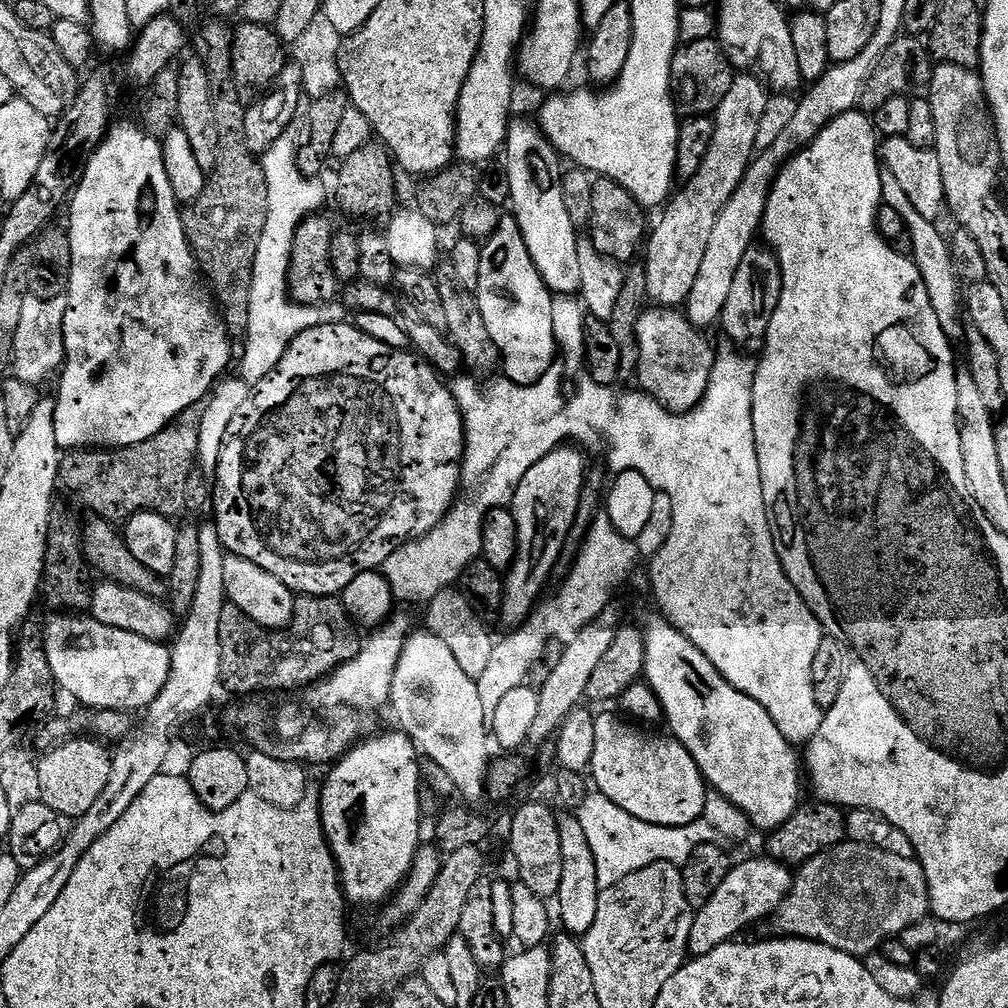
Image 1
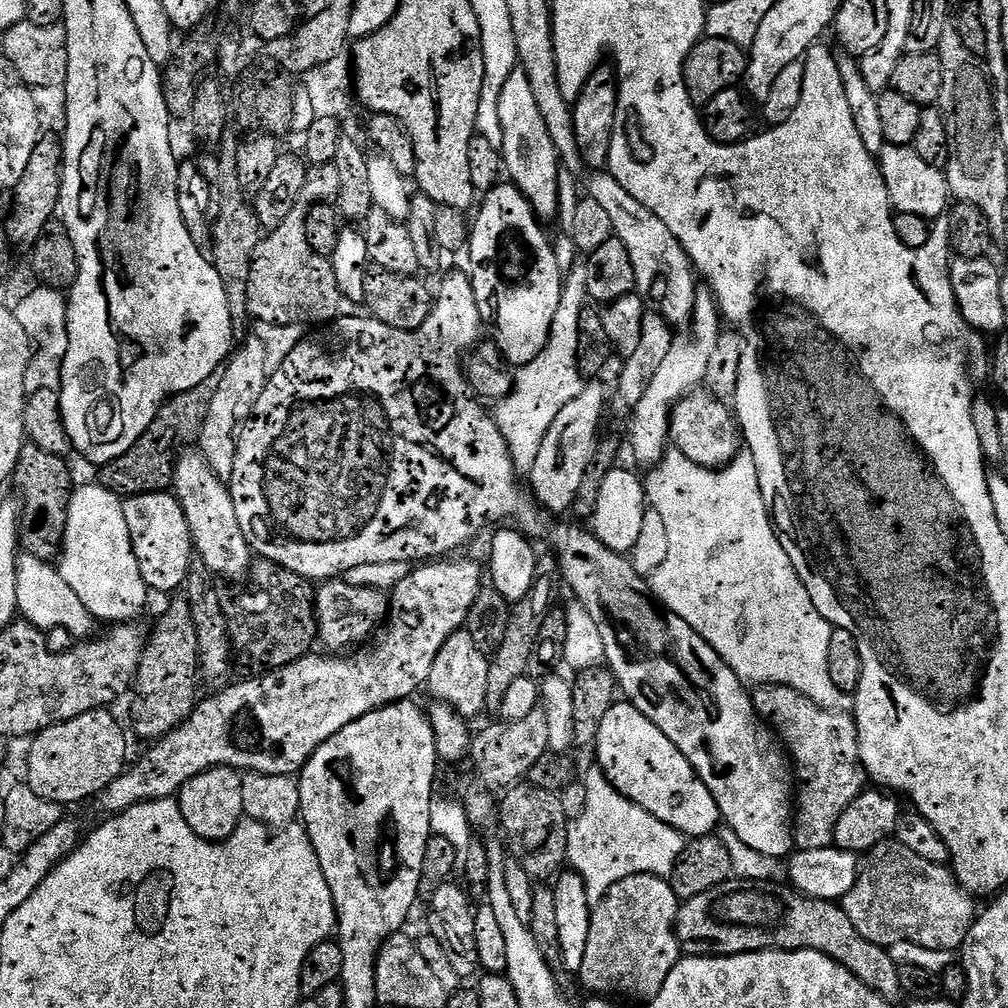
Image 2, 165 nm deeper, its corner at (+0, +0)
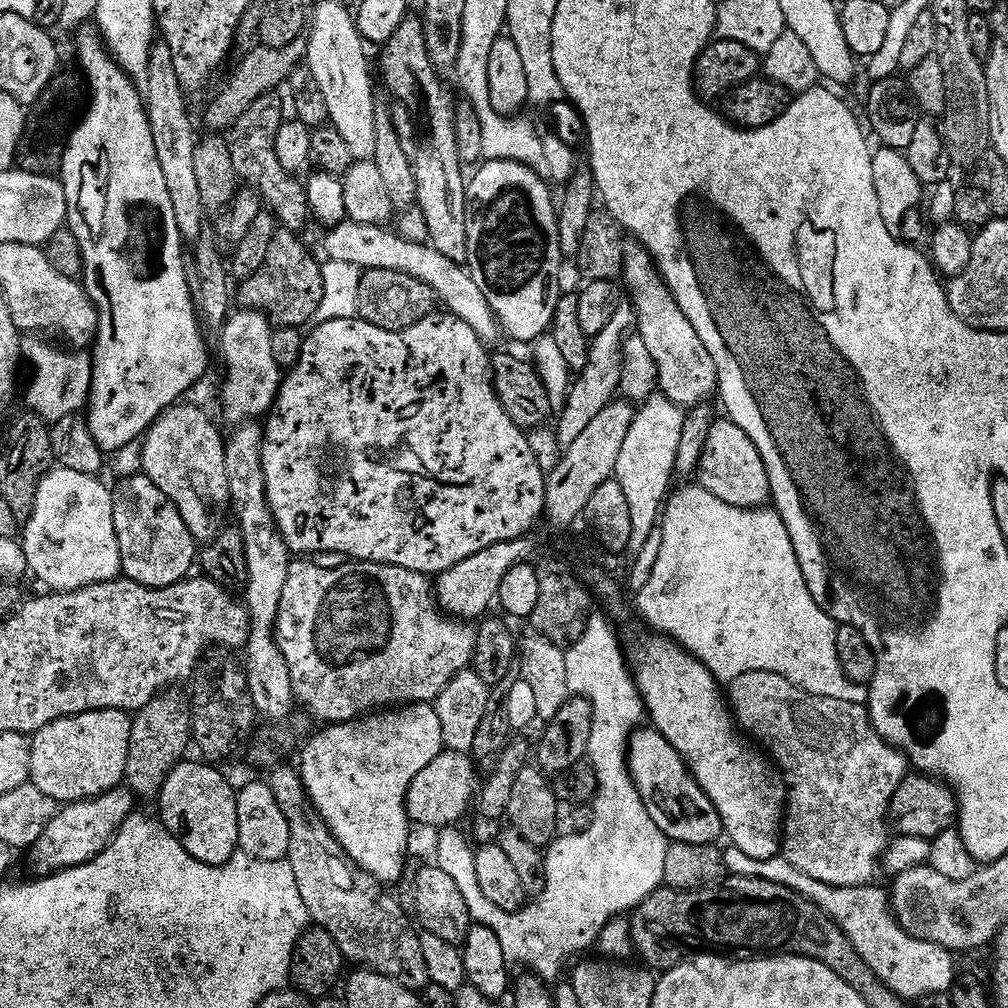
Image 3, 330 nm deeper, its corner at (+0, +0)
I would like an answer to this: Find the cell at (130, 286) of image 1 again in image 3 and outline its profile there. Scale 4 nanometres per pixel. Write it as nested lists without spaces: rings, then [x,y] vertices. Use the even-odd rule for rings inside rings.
[[[81,27],[76,38],[84,67],[82,76],[87,91],[92,91],[92,105],[88,113],[87,108],[83,113],[84,121],[69,135],[62,183],[68,203],[66,227],[82,246],[82,283],[100,316],[92,360],[90,356],[92,393],[88,396],[86,419],[101,452],[111,454],[130,447],[136,439],[137,443],[167,408],[187,397],[184,395],[208,372],[208,344],[193,304],[193,285],[188,285],[184,273],[186,243],[174,218],[165,175],[154,148],[145,97],[120,68],[95,27]]]

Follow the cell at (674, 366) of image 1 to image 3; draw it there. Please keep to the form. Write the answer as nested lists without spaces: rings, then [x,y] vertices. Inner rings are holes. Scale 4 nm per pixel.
[[[727,418],[713,419],[709,426],[706,446],[702,450],[699,478],[699,487],[705,488],[707,492],[714,494],[714,498],[735,508],[763,509],[772,494],[768,471],[762,462],[762,454],[758,454],[758,446],[750,442],[746,430]]]

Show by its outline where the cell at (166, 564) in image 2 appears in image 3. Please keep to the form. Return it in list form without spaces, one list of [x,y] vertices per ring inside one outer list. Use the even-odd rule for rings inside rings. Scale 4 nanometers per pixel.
[[[143,474],[132,476],[114,488],[114,530],[120,551],[120,571],[127,579],[147,588],[174,586],[185,579],[198,560],[198,541],[190,534],[178,506]]]

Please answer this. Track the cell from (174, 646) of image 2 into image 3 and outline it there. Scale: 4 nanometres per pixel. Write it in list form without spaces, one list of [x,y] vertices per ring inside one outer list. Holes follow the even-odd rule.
[[[169,690],[140,709],[131,717],[130,754],[126,762],[124,778],[127,787],[136,798],[141,796],[159,797],[160,787],[171,774],[173,768],[185,759],[192,739],[192,713],[187,699],[179,696],[179,691]]]

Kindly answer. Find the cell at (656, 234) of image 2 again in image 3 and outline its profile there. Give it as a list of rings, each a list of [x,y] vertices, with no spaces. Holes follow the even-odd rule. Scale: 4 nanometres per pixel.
[[[635,242],[624,245],[622,284],[626,292],[628,287],[628,292],[632,295],[630,304],[634,309],[634,324],[638,335],[642,342],[646,342],[646,347],[650,349],[658,366],[659,391],[670,402],[685,410],[707,405],[707,400],[717,395],[720,382],[714,358],[710,358],[710,350],[702,346],[702,338],[698,338],[694,326],[690,326],[690,318],[686,318],[686,314],[682,314],[676,305],[676,299],[672,297],[667,282],[660,277],[652,255]]]

